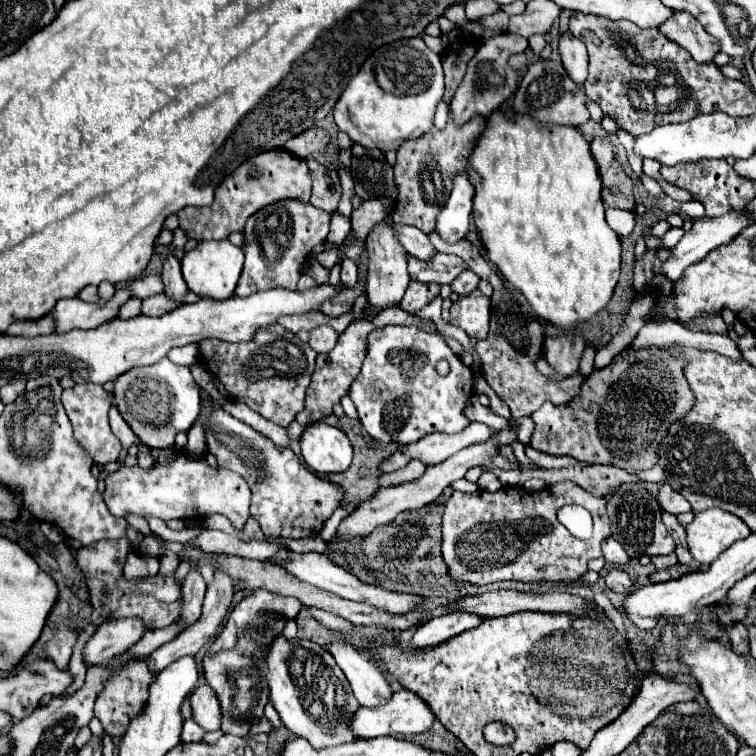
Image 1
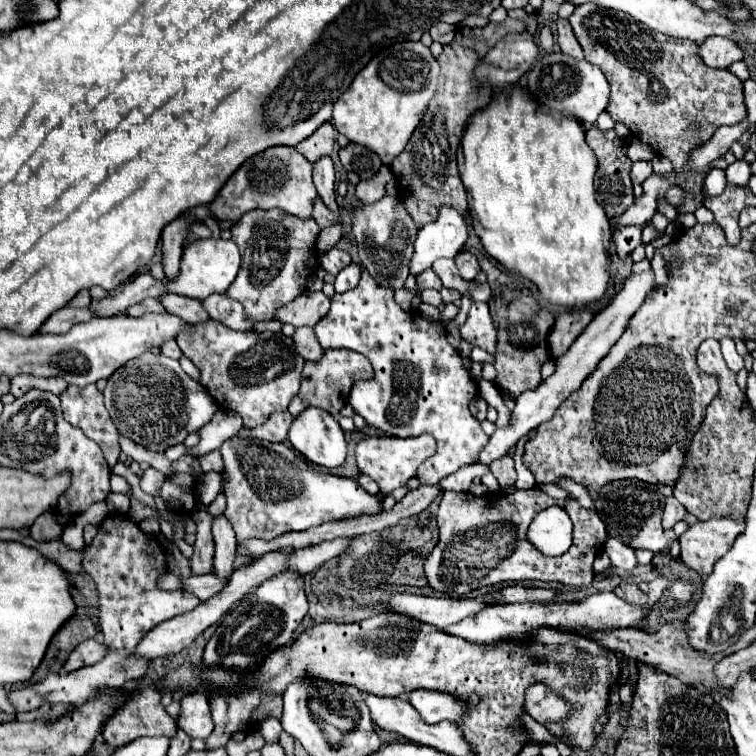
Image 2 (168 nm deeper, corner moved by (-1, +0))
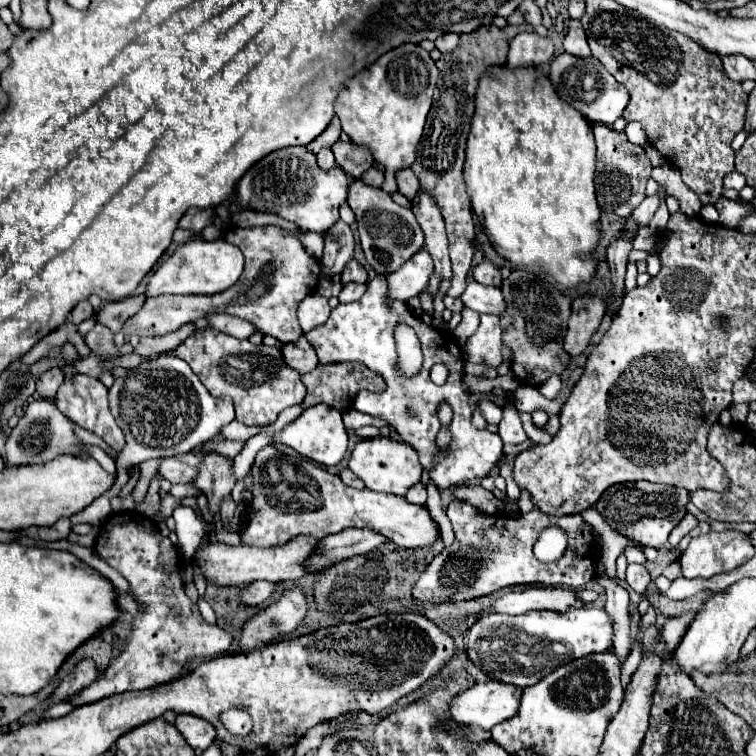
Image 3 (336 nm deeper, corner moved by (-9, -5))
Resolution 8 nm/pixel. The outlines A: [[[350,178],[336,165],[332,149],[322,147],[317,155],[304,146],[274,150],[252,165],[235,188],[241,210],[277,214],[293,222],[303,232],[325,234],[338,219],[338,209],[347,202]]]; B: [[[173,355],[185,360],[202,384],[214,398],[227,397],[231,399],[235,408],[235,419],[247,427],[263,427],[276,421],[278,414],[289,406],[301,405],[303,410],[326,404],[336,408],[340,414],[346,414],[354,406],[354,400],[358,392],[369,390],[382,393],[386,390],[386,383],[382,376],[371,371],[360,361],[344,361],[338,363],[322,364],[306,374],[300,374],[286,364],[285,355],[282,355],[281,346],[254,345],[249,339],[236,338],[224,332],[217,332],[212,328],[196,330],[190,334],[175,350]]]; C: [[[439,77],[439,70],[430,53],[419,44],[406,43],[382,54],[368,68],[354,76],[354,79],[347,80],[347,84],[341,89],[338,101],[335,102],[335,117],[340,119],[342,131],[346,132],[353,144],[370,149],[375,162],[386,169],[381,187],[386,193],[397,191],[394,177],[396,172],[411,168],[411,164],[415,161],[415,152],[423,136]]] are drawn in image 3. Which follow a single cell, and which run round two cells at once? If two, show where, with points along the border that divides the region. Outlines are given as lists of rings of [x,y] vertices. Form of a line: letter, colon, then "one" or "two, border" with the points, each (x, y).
A: two, border (316, 155), (317, 165), (324, 171), (336, 166)
B: two, border (301, 375), (300, 381), (306, 391), (301, 404)
C: one

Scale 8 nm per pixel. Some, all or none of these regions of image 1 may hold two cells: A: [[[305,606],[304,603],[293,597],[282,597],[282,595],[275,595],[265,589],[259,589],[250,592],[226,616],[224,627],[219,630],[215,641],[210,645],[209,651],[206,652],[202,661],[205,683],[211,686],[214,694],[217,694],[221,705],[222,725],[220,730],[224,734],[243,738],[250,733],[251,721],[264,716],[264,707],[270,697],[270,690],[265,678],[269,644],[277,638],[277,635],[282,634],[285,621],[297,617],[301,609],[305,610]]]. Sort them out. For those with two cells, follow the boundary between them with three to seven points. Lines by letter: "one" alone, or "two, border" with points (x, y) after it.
A: one

